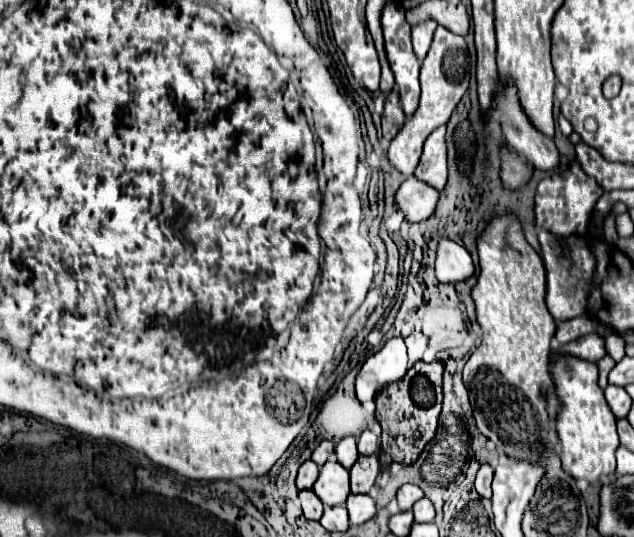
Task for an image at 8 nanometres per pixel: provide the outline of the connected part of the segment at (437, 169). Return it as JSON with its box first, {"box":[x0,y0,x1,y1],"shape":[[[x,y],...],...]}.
{"box":[414,126,446,190],"shape":[[[440,126],[434,130],[426,142],[424,142],[424,152],[420,158],[420,164],[414,170],[414,176],[428,186],[442,190],[446,184],[446,126]]]}

